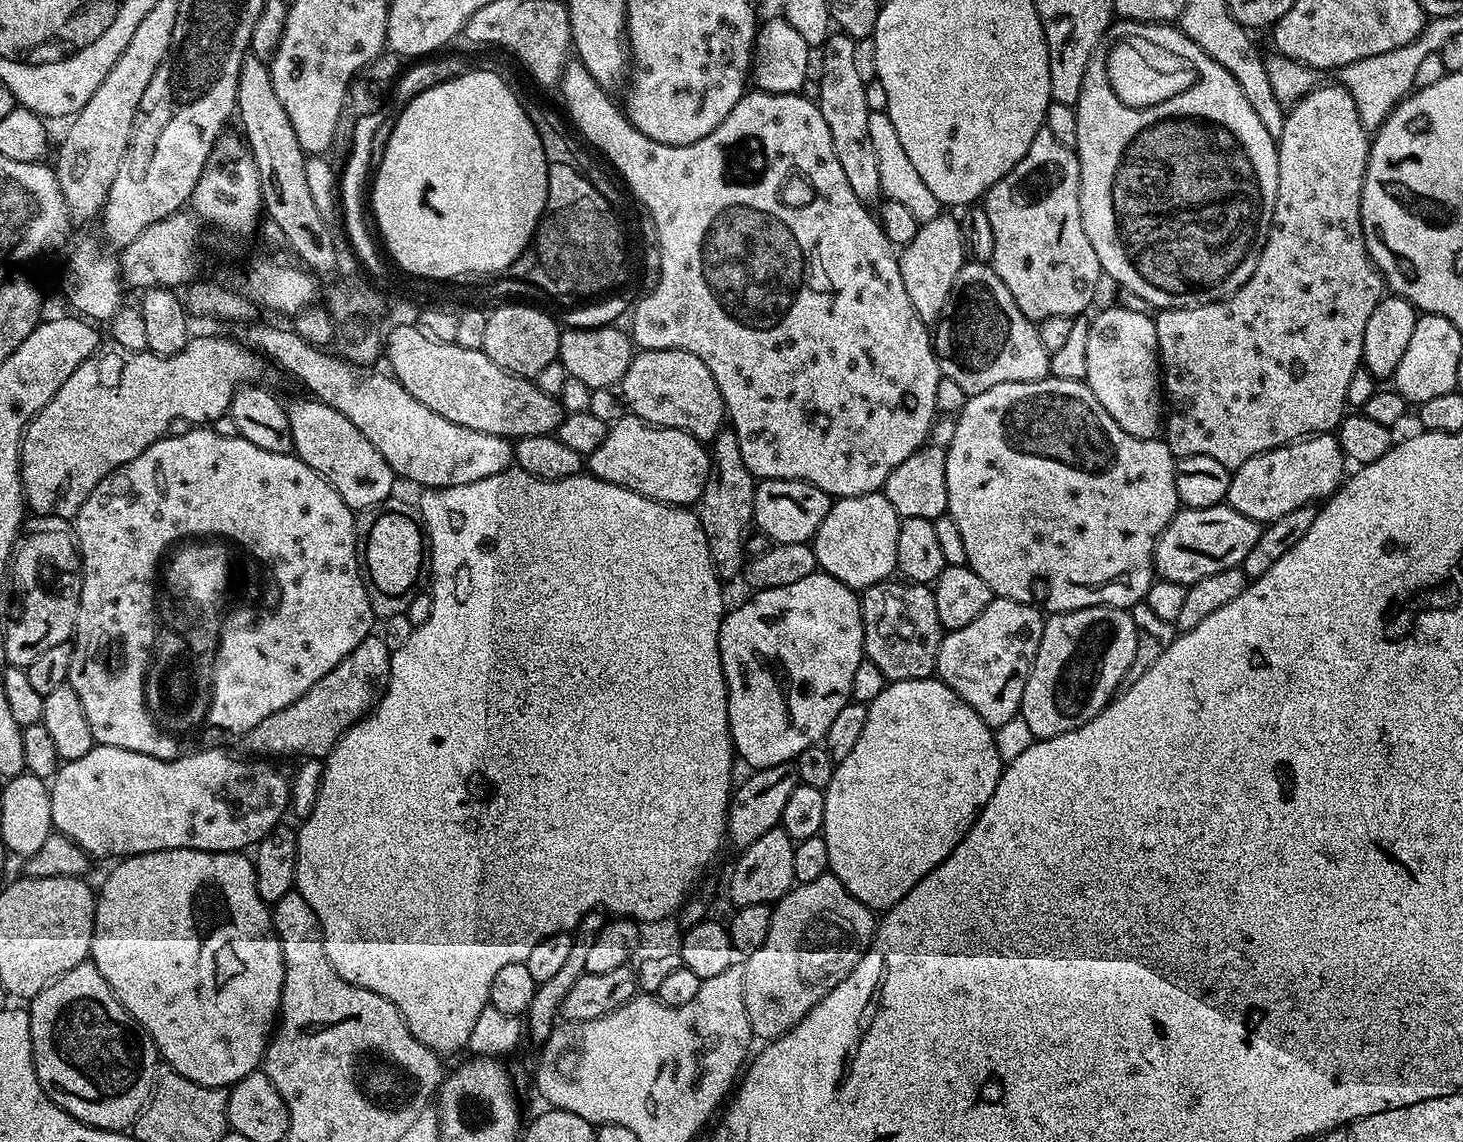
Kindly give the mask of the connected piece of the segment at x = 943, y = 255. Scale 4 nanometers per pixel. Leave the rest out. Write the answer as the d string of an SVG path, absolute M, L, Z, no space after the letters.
M941 214L923 221L920 228L908 240L908 245L899 249L900 269L902 270L902 286L906 286L906 294L910 297L910 306L922 318L926 325L935 325L948 301L950 290L954 286L954 278L958 278L958 270L966 262L964 239L959 219L954 215Z

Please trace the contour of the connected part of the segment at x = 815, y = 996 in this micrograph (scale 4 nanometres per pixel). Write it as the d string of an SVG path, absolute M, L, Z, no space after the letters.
M825 874L822 878L814 878L814 882L796 884L772 908L770 918L770 934L766 934L766 942L758 946L758 950L747 953L743 961L746 983L742 990L746 993L746 1014L750 1018L753 1037L761 1041L771 1042L784 1036L815 1006L842 978L854 970L856 961L871 944L876 935L878 920L873 909L868 908L858 898L854 898L838 882L838 878Z

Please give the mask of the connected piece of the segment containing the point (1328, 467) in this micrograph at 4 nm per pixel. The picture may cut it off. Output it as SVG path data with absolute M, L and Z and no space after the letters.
M1313 434L1242 462L1242 466L1231 473L1226 503L1228 507L1246 514L1246 518L1271 522L1282 518L1282 514L1290 514L1290 510L1327 500L1346 479L1344 464L1346 457L1335 435Z

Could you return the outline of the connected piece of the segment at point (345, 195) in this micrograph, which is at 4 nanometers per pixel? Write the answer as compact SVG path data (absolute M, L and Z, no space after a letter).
M371 110L365 114L359 115L354 120L356 122L352 130L350 152L348 154L344 170L343 168L341 169L340 181L338 184L338 202L340 205L341 215L343 216L344 214L344 226L346 228L346 234L348 236L350 246L354 250L361 264L366 268L365 273L370 278L373 276L382 276L382 274L385 273L384 266L382 266L382 259L385 258L385 255L380 251L379 245L371 232L369 223L367 226L364 218L364 212L366 216L365 190L372 170L369 164L372 141L385 117L386 116L383 111L377 112L377 110Z

